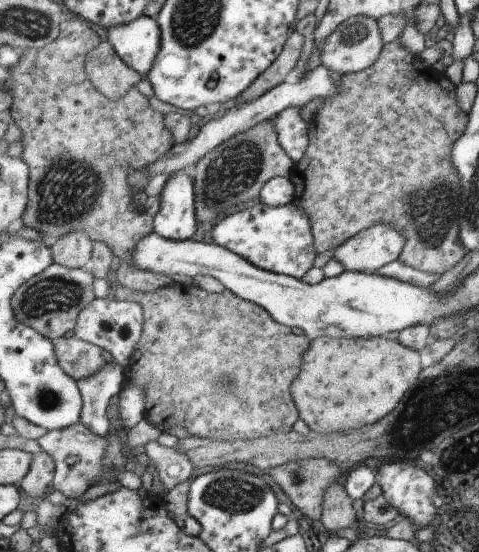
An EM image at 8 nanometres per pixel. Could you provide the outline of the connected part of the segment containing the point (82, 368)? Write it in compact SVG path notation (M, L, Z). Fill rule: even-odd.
M64 336L54 340L54 344L60 364L63 364L64 370L77 381L96 376L104 366L110 366L112 360L116 360L116 356L112 356L108 350L76 336Z

